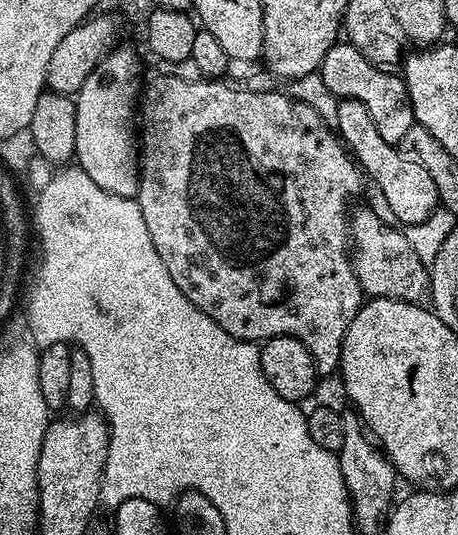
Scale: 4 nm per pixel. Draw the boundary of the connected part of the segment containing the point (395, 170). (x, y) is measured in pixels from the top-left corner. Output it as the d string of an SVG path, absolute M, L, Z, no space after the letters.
M345 98L338 105L334 129L369 179L370 185L372 182L379 189L378 197L385 200L390 217L396 223L403 222L399 224L404 227L429 220L431 213L440 209L437 184L433 184L429 172L425 172L425 168L421 168L417 160L400 152L398 146L390 146L385 144L385 140L381 140L381 135L377 133L377 124L373 124L369 111L365 104L361 104L361 100Z

